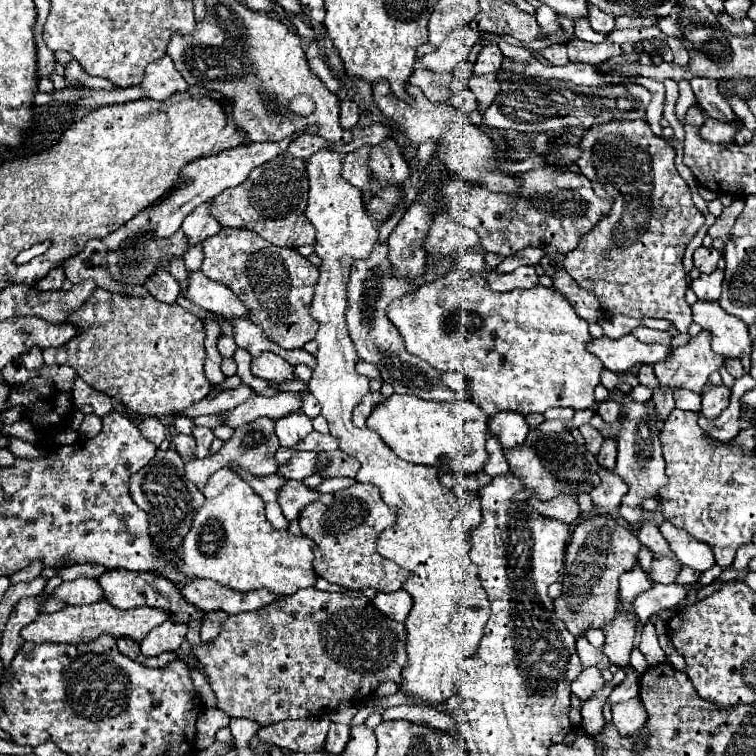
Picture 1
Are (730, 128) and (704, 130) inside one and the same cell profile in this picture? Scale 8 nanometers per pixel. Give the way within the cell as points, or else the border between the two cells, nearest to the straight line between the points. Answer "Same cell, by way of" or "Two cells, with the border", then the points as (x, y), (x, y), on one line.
Same cell, by way of (717, 135)

